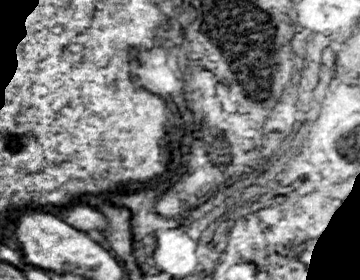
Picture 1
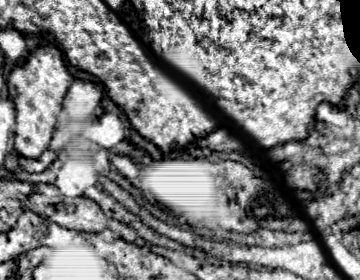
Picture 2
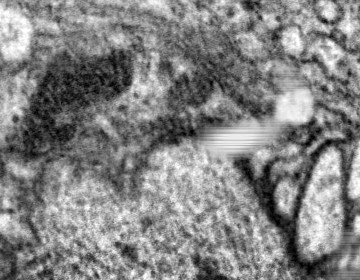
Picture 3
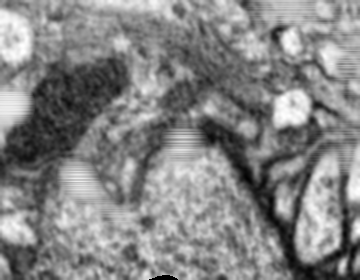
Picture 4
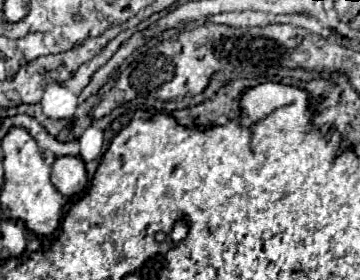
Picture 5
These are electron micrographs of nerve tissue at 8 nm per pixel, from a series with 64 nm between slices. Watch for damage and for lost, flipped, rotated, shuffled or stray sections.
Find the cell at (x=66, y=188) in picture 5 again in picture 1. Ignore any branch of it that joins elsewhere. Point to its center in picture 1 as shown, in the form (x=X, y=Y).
(x=84, y=217)

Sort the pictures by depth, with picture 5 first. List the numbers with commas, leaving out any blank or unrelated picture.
5, 2, 3, 4, 1

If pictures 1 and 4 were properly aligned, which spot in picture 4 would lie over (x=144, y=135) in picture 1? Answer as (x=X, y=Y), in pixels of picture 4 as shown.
(x=186, y=176)

